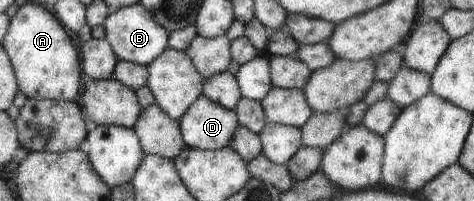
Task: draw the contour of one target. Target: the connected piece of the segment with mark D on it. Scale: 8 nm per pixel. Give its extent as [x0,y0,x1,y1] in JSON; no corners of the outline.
[180,94,239,149]

